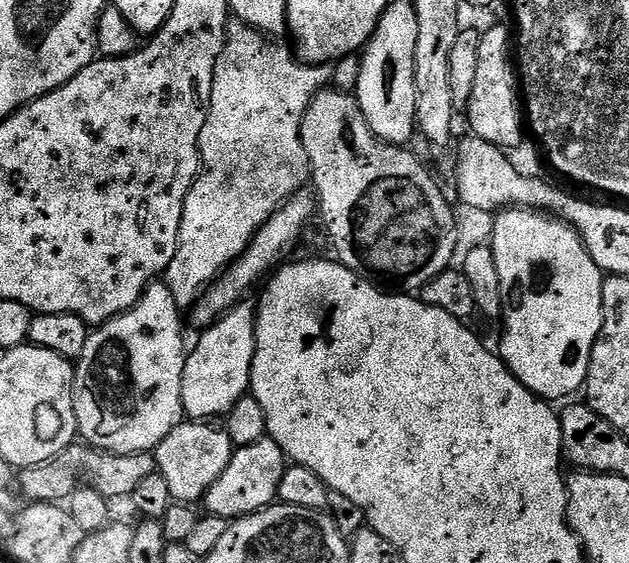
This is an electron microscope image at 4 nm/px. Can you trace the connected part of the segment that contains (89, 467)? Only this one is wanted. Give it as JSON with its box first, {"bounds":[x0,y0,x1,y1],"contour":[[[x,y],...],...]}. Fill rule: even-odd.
{"bounds":[18,441,157,503],"contour":[[[77,441],[69,445],[58,457],[46,461],[42,465],[25,467],[19,472],[18,487],[33,503],[55,503],[71,499],[72,494],[80,487],[89,487],[102,493],[109,501],[127,500],[146,481],[146,477],[157,474],[156,456],[147,451],[139,451],[137,455],[115,455],[109,451],[99,451]]]}

